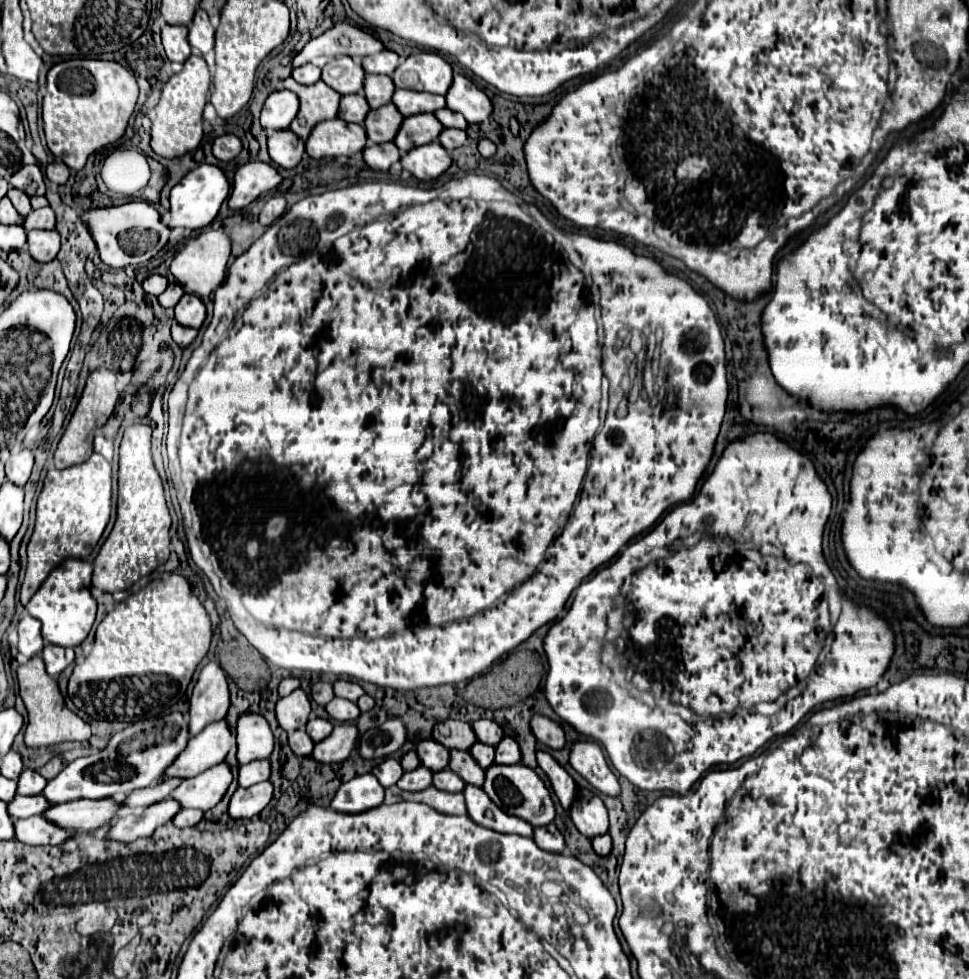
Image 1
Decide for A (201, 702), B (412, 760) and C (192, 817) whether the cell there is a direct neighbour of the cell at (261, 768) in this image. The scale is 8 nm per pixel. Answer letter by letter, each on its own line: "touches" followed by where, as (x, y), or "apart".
A: apart
B: apart
C: apart

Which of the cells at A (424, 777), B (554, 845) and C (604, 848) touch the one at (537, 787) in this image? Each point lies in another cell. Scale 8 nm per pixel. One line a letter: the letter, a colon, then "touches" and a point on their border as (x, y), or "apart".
A: apart
B: touches (542, 824)
C: apart

